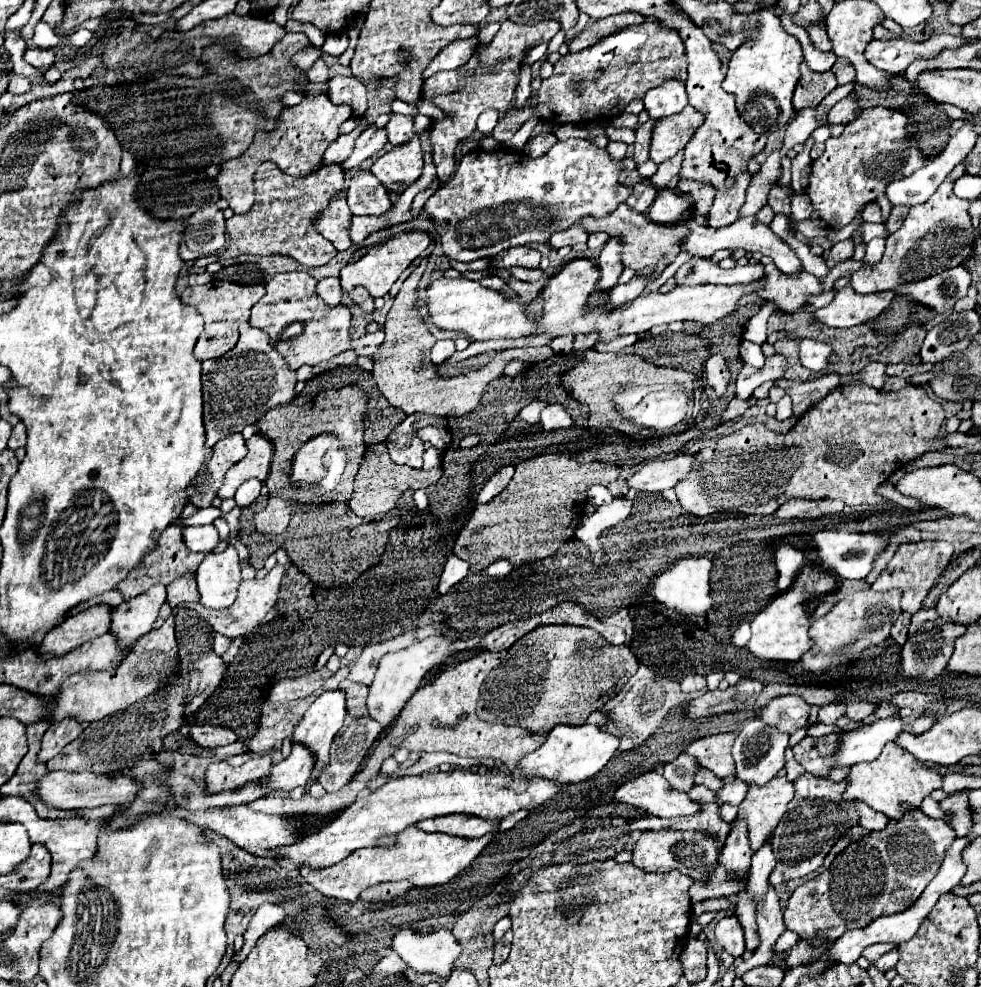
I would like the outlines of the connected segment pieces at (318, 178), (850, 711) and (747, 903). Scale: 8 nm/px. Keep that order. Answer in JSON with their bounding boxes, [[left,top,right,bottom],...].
[[197,162,345,268],[847,702,879,720],[737,890,759,950]]

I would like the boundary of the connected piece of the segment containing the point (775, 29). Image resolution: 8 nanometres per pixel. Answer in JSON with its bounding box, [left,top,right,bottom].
[723,6,803,132]

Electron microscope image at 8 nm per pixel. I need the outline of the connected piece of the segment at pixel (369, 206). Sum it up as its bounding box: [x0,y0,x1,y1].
[347,172,391,216]

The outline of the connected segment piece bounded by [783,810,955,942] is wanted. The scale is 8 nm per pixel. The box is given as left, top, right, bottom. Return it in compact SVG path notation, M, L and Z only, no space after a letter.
M909 810L903 818L891 820L889 826L881 832L871 832L859 842L853 842L847 850L843 850L835 862L817 878L801 884L789 898L783 918L785 926L793 932L797 932L803 940L819 938L823 942L835 942L845 930L853 928L865 928L869 922L873 922L879 916L899 914L915 904L915 900L921 896L923 888L933 880L937 874L943 856L947 848L953 844L955 832L953 828L943 820L933 820L925 816L921 810Z

